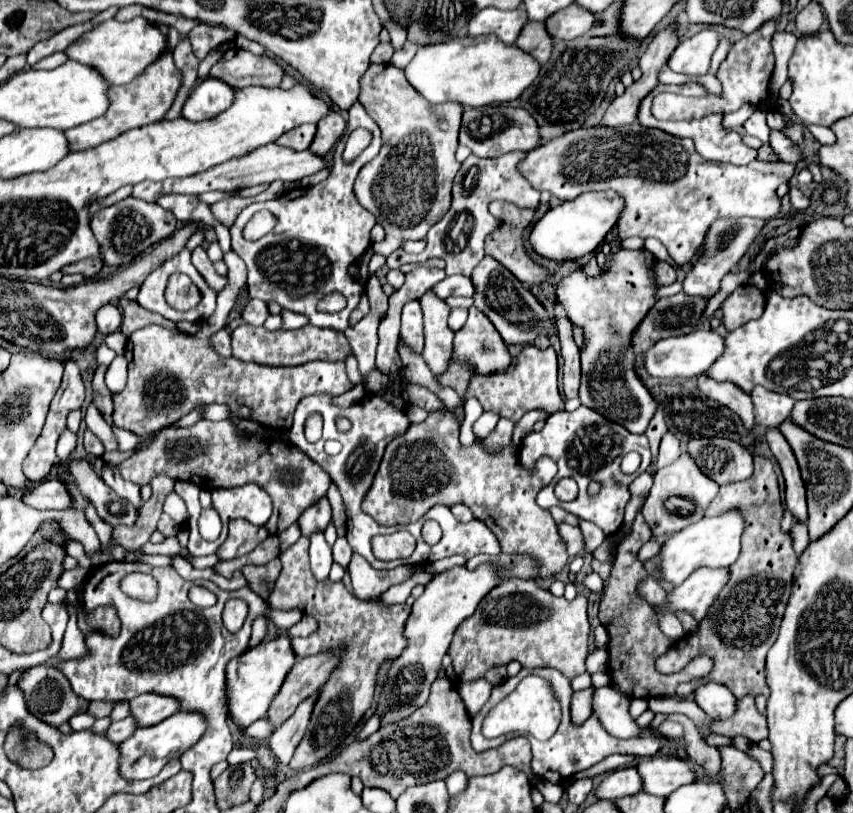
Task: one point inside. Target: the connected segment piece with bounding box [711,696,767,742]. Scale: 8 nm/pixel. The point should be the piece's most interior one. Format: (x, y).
(749, 722)

